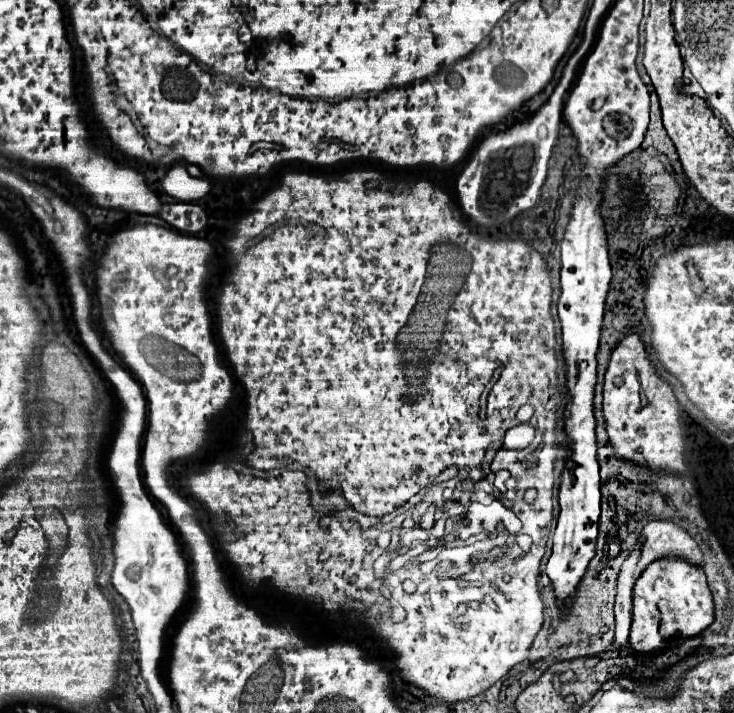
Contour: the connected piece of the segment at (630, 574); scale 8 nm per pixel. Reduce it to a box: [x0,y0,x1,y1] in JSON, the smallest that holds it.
[616,520,702,648]

